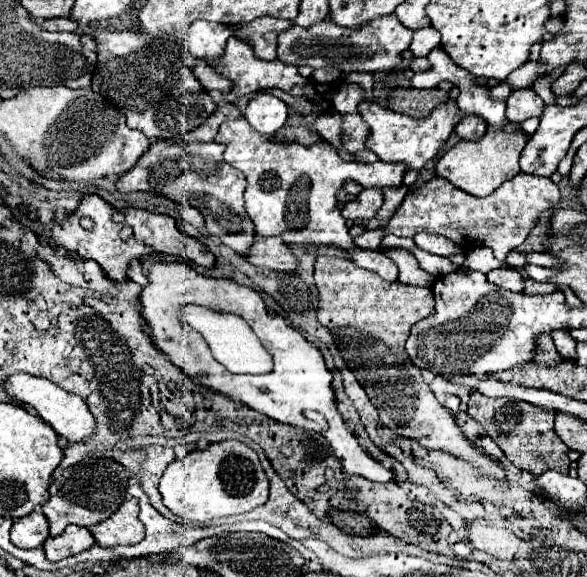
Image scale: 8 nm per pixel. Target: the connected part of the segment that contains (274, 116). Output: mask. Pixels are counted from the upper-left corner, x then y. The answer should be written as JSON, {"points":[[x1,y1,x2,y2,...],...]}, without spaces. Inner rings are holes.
{"points":[[260,92,244,106,244,118,252,124,254,130,270,136,284,126,288,118,288,108,280,98]]}

